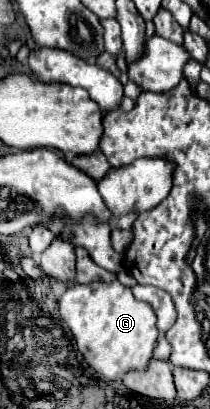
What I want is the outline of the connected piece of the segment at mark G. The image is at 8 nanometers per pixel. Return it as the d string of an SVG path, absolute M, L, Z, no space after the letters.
M117 279L111 283L95 281L87 285L71 285L59 297L59 315L71 329L79 351L87 363L107 379L119 379L131 369L143 369L153 357L159 337L153 309L137 301L129 287Z

